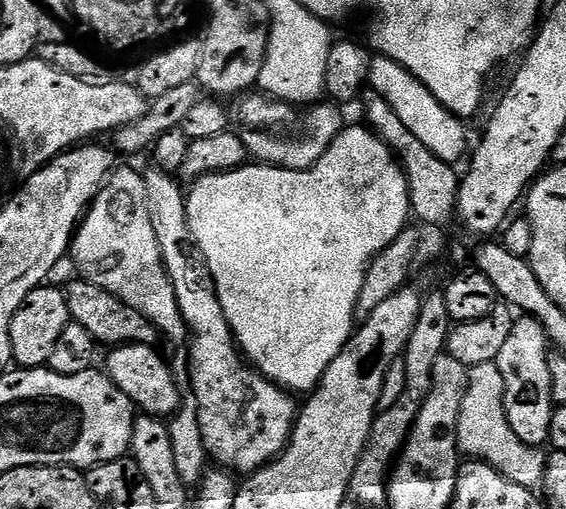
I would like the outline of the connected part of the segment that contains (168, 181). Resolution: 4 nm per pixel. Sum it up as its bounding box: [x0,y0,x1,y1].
[143,169,297,473]

